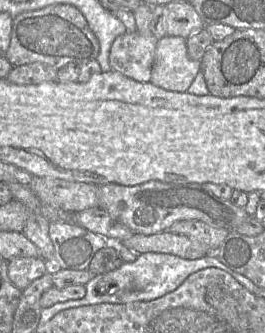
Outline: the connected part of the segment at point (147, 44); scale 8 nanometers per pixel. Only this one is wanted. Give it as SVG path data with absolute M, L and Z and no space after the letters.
M138 31L118 36L110 48L112 70L138 82L149 82L157 42L154 34L142 35Z

